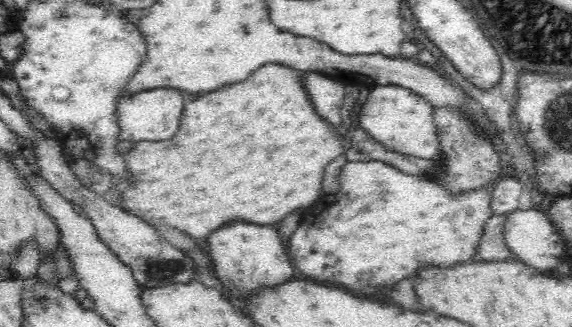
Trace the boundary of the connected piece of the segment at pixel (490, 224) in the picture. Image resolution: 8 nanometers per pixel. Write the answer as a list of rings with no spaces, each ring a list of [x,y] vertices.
[[[507,214],[489,216],[489,219],[485,220],[472,261],[492,263],[492,261],[513,261],[517,258],[502,241],[502,223]]]

